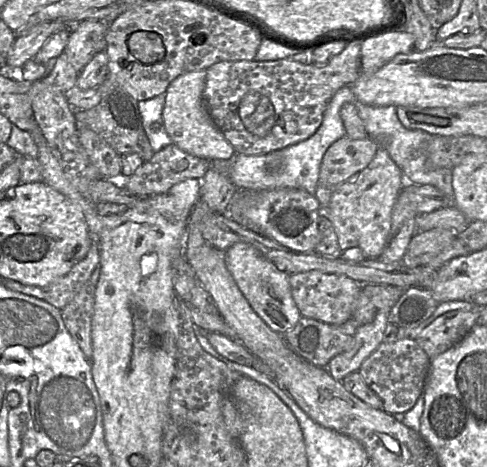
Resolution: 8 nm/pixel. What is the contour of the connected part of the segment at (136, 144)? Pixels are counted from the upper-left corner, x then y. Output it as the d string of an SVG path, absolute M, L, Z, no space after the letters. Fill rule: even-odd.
M106 78L98 87L100 102L91 109L75 110L76 129L87 127L102 137L119 155L136 153L142 160L148 161L154 155L149 140L144 132L138 101L132 98L113 80Z

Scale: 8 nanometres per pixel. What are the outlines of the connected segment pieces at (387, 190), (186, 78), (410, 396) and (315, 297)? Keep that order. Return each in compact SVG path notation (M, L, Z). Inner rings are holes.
M379 147L368 166L353 178L332 188L324 214L332 222L340 249L360 248L367 259L378 258L387 242L391 213L405 184L402 170L387 150Z
M206 69L187 72L169 84L162 110L163 125L172 143L181 150L207 160L229 160L236 155L236 151L214 124L204 103L206 74Z
M406 338L394 343L381 343L362 362L358 372L366 385L380 398L385 412L391 415L404 414L423 394L430 361L414 339Z
M318 270L290 274L289 282L301 316L332 325L341 325L351 318L360 292L360 284L355 280L345 275Z

